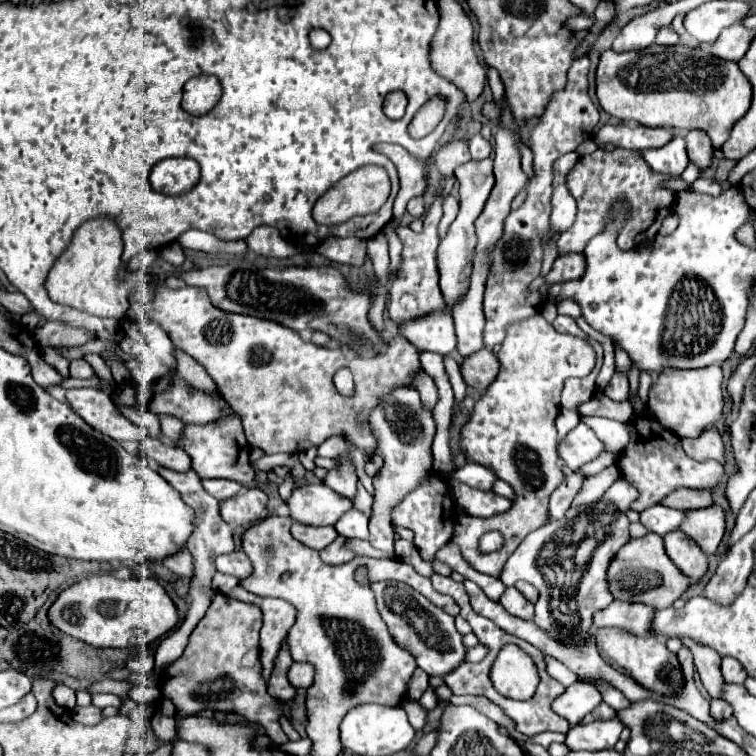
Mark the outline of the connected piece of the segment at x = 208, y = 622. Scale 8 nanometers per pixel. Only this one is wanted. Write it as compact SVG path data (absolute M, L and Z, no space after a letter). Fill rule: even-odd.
M218 593L200 619L198 627L190 635L190 643L184 655L174 661L162 679L162 695L170 699L182 717L196 715L200 711L224 711L242 715L250 723L258 723L266 729L266 735L278 745L286 743L278 719L284 705L270 697L266 681L260 675L260 649L258 631L262 627L262 611L256 605L242 601L228 601L226 595ZM206 683L228 683L228 685L206 685Z

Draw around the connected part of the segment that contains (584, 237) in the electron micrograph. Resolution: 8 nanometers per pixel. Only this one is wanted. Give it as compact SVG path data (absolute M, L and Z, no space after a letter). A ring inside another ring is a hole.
M602 149L580 157L578 165L574 171L568 175L568 187L578 201L578 217L574 225L560 235L558 239L558 251L584 251L588 241L598 235L606 223L612 219L612 205L618 200L628 199L632 206L632 215L626 219L626 225L618 233L618 247L620 249L634 249L636 245L642 245L650 239L656 237L660 223L664 218L672 213L672 205L676 198L676 192L668 191L662 187L664 181L670 177L652 173L642 159L638 159L638 151L628 151L628 149L616 149L612 153L606 153ZM661 206L661 213L658 211ZM657 217L661 219L657 219Z

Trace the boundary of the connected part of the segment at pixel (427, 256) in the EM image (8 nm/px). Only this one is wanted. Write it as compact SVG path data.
M436 197L426 213L422 233L414 233L410 227L398 227L396 233L404 245L402 249L402 265L398 275L392 279L392 289L390 289L390 303L388 303L388 313L392 321L398 325L404 325L406 321L424 317L434 311L446 311L440 287L438 287L438 267L436 267L436 249L440 243L438 237L438 223L443 216L444 197Z

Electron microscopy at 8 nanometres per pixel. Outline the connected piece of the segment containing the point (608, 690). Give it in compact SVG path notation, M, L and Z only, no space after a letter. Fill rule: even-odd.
M594 683L600 691L602 691L602 697L604 697L604 703L608 703L612 709L616 711L622 711L626 707L630 707L630 701L614 687L606 687L606 683Z

